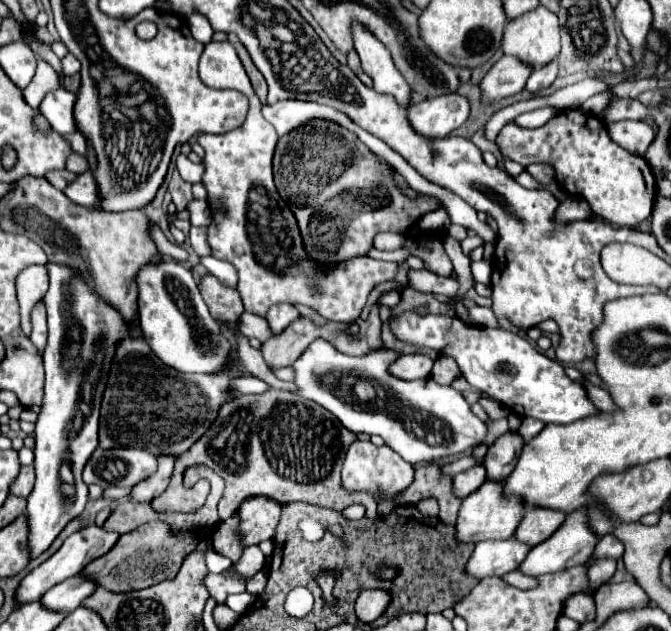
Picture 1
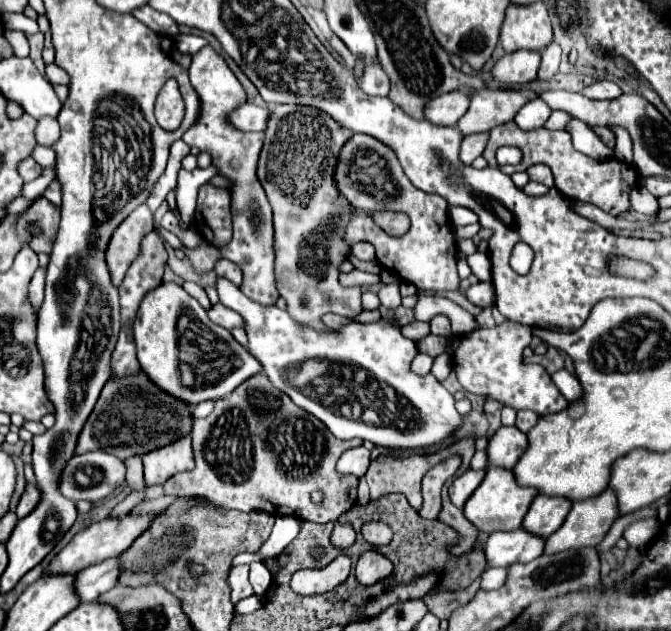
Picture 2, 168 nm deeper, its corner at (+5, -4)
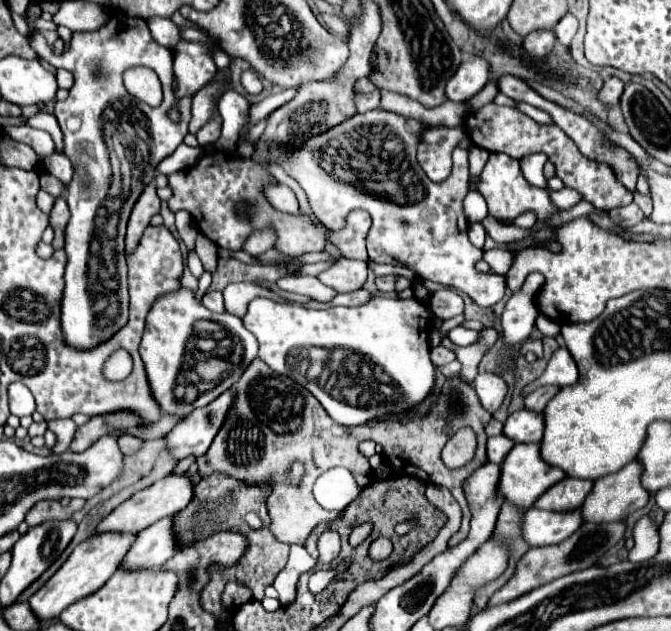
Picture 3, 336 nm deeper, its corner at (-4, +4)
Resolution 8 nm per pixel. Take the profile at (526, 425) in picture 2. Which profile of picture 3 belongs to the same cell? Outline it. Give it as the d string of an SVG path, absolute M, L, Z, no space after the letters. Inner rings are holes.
M547 385L547 387L539 387L537 391L533 391L529 397L525 397L525 409L541 413L545 409L545 405L555 397L555 393L559 391L559 387Z

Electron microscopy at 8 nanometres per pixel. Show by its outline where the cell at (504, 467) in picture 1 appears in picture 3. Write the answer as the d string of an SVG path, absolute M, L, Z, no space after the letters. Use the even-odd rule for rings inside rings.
M521 409L507 417L503 435L513 443L539 443L543 437L543 415Z

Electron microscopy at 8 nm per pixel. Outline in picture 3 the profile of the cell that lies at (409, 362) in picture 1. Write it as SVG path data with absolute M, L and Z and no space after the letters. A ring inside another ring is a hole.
M433 347L433 349L431 349L431 361L433 361L435 367L447 365L447 363L451 363L453 359L455 359L453 351L449 351L449 349L445 349L445 347Z

